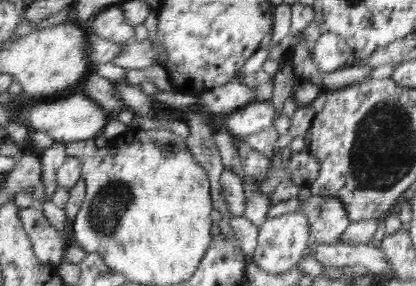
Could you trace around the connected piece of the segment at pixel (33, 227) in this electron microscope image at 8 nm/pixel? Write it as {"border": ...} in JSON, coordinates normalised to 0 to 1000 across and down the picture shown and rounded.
{"border":[[[84,724],[43,727],[43,759],[77,846],[87,902],[127,941],[154,909],[156,836],[147,808],[123,787],[103,734]]]}

